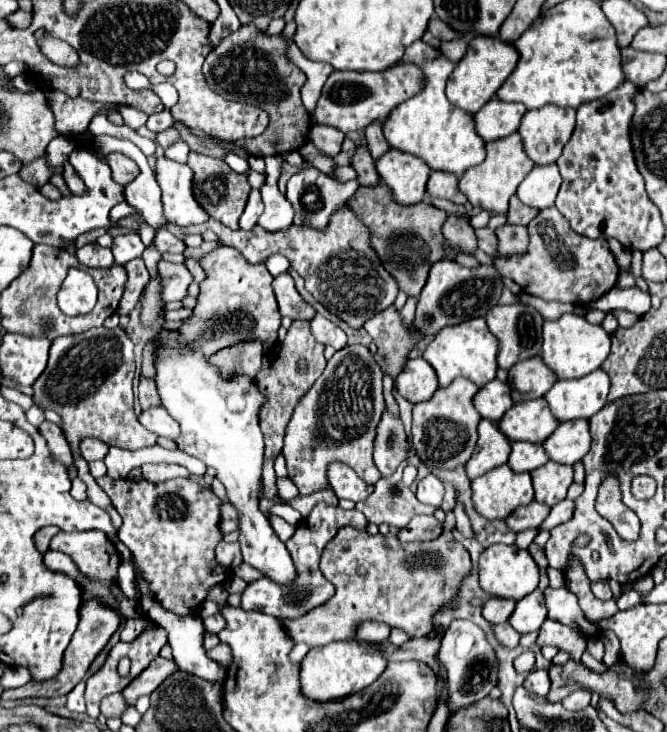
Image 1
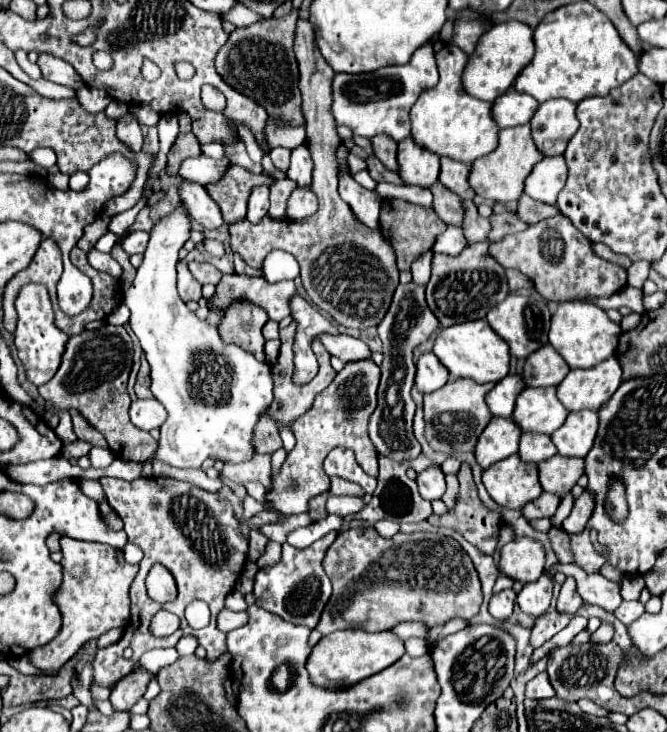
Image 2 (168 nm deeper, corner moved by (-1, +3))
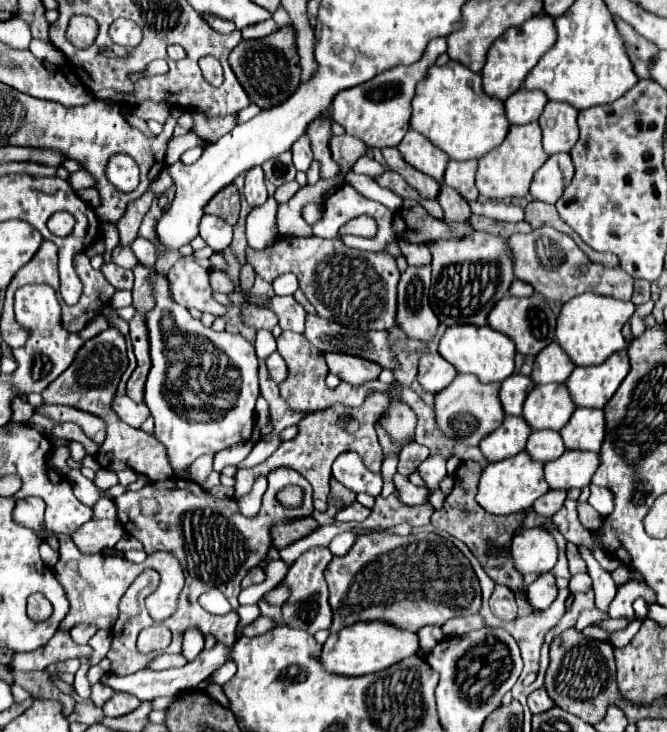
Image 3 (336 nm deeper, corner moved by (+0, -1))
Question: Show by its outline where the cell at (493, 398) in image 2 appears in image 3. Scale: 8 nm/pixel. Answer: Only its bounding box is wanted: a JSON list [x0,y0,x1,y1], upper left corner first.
[500,374,534,416]

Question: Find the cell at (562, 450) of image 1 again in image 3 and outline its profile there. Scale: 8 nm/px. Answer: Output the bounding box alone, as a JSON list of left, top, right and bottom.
[560,408,604,452]

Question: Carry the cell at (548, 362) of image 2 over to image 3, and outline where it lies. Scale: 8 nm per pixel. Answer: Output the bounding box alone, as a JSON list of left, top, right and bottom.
[532,342,574,386]

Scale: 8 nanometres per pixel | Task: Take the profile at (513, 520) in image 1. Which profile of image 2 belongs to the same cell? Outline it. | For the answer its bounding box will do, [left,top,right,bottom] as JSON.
[523,492,561,520]

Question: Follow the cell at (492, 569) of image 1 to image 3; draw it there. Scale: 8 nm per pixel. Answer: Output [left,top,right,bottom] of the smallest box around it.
[512,526,558,574]

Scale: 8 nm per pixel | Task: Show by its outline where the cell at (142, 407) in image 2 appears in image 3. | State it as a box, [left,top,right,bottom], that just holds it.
[112,396,150,428]

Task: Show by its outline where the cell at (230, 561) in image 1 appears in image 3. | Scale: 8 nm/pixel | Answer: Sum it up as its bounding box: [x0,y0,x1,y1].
[234,392,386,510]

